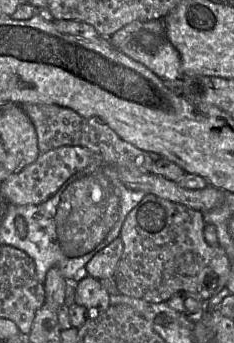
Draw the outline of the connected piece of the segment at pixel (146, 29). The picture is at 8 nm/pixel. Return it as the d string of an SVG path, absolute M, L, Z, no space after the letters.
M161 19L133 21L111 35L108 40L114 48L143 64L161 79L183 77L180 53L165 36L165 25Z

